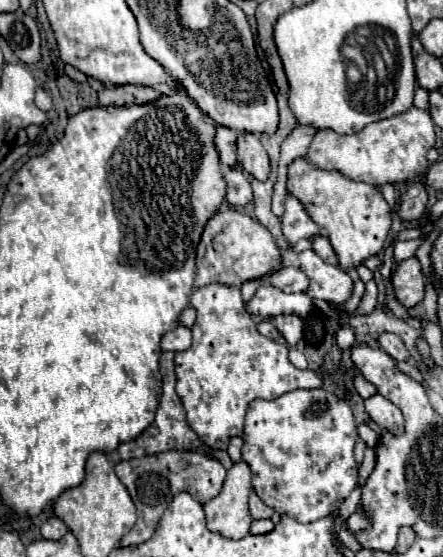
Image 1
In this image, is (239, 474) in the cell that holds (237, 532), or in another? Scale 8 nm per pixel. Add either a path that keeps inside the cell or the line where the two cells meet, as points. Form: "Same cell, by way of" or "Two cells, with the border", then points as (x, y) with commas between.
Same cell, by way of (235, 530)

